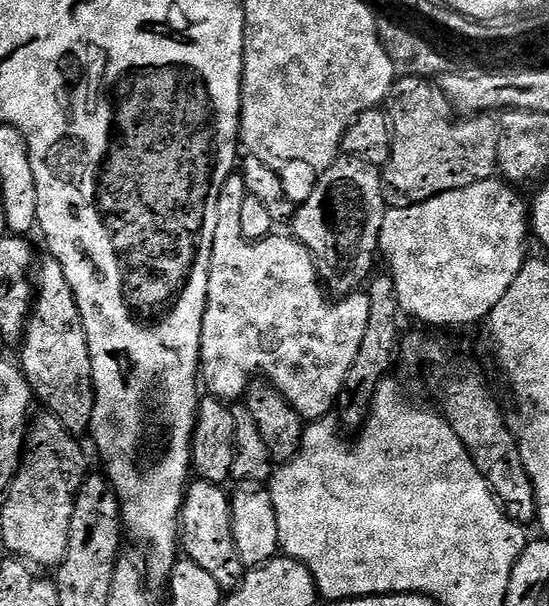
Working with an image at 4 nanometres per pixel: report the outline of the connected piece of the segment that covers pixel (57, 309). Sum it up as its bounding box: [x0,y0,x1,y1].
[18,260,96,437]

